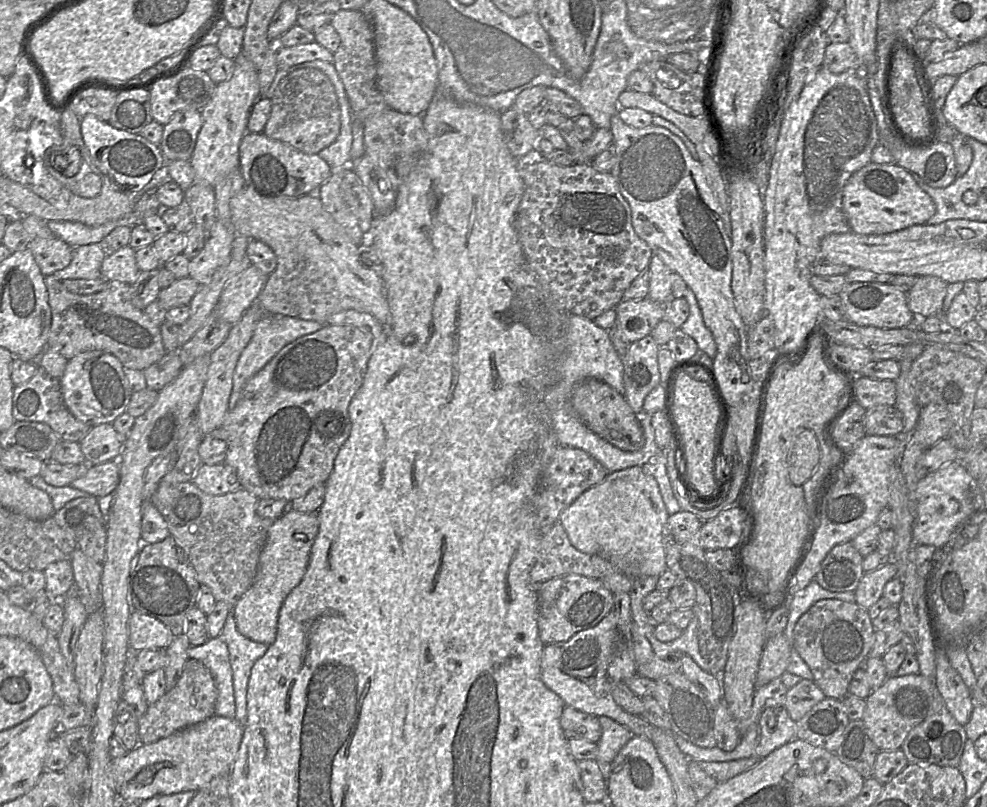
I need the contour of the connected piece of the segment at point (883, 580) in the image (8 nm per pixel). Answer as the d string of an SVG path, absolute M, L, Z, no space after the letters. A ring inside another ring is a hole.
M887 563L880 568L865 572L857 588L854 590L855 603L864 609L868 609L876 603L883 593L884 585L896 578L897 568L892 563Z

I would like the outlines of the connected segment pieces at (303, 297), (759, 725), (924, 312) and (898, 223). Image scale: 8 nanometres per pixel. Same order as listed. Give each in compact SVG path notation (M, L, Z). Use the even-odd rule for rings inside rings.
M244 186L231 199L230 211L232 227L236 233L264 242L276 255L277 267L268 276L256 301L266 315L294 317L325 325L333 314L356 310L371 314L384 325L385 329L390 325L391 312L380 273L361 263L358 247L324 209L318 195L308 194L297 198L268 197Z
M775 678L755 690L747 732L740 735L737 747L731 752L723 751L718 747L702 748L696 746L678 734L673 735L673 738L680 750L695 761L726 762L752 757L762 759L796 738L796 722L791 719L784 708L787 689L780 678Z
M917 276L915 284L906 291L907 306L913 314L937 318L947 329L943 307L946 289L947 283L938 277Z
M870 162L856 171L842 192L842 210L850 230L862 235L881 235L925 224L935 213L931 197L905 168Z

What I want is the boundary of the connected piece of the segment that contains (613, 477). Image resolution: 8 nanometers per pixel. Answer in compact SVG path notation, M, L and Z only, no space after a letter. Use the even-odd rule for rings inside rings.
M631 467L621 471L609 473L601 483L583 492L568 508L561 512L558 522L563 526L571 544L577 550L586 554L599 555L613 564L617 568L618 572L621 572L628 577L635 578L648 577L650 575L659 576L661 573L667 570L664 536L668 517L669 513L667 512L658 483L654 477L645 473L640 467Z

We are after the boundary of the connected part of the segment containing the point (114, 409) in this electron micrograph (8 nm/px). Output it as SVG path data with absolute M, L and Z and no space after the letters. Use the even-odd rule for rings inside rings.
M104 351L83 352L69 359L59 382L65 405L70 413L92 427L112 424L126 412L133 393L124 371L125 368L118 358Z

